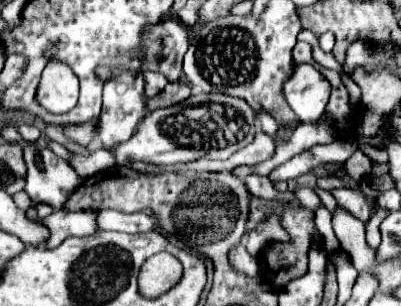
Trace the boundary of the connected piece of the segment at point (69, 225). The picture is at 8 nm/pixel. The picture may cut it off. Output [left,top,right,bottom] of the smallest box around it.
[40,211,96,247]

